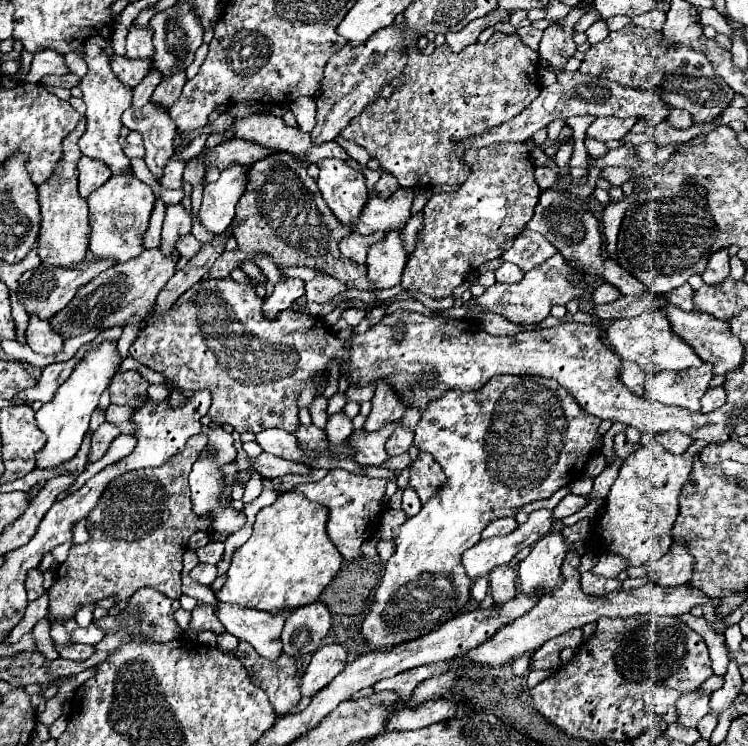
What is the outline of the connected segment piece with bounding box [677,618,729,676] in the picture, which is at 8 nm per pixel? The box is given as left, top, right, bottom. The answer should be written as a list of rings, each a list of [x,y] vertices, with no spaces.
[[[677,618],[683,624],[689,624],[689,628],[693,632],[699,632],[699,636],[705,640],[705,644],[709,646],[709,654],[713,660],[713,672],[717,676],[725,676],[727,672],[727,652],[725,652],[725,636],[717,634],[703,618]]]

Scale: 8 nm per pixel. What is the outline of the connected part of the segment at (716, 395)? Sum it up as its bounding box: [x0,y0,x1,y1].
[701,388,725,412]

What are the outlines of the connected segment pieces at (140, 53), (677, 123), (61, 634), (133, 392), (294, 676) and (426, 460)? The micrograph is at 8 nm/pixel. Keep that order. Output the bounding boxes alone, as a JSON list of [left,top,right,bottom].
[[127,22,153,58],[667,108,693,128],[51,618,77,644],[109,372,149,408],[235,642,301,716],[409,452,443,502]]

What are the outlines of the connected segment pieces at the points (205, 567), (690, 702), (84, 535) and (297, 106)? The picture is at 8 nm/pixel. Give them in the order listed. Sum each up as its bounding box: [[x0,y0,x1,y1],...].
[[189,564,217,586],[677,692,709,726],[73,520,89,544],[291,98,315,132]]

